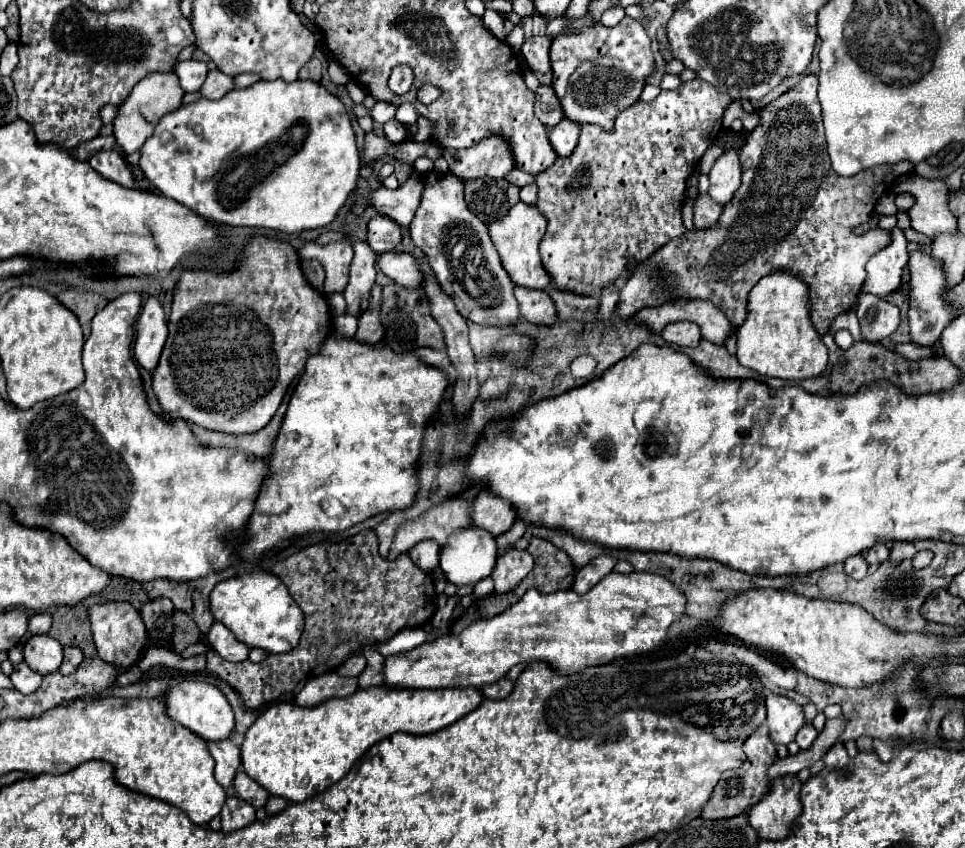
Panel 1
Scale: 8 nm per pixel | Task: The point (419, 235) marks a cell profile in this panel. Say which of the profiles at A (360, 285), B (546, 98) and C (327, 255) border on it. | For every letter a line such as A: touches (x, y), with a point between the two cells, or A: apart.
A: apart
B: apart
C: apart

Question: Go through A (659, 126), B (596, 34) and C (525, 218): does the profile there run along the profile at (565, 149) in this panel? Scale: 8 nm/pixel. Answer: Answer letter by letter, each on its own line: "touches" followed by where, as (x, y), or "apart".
A: touches (574, 147)
B: touches (573, 121)
C: apart

